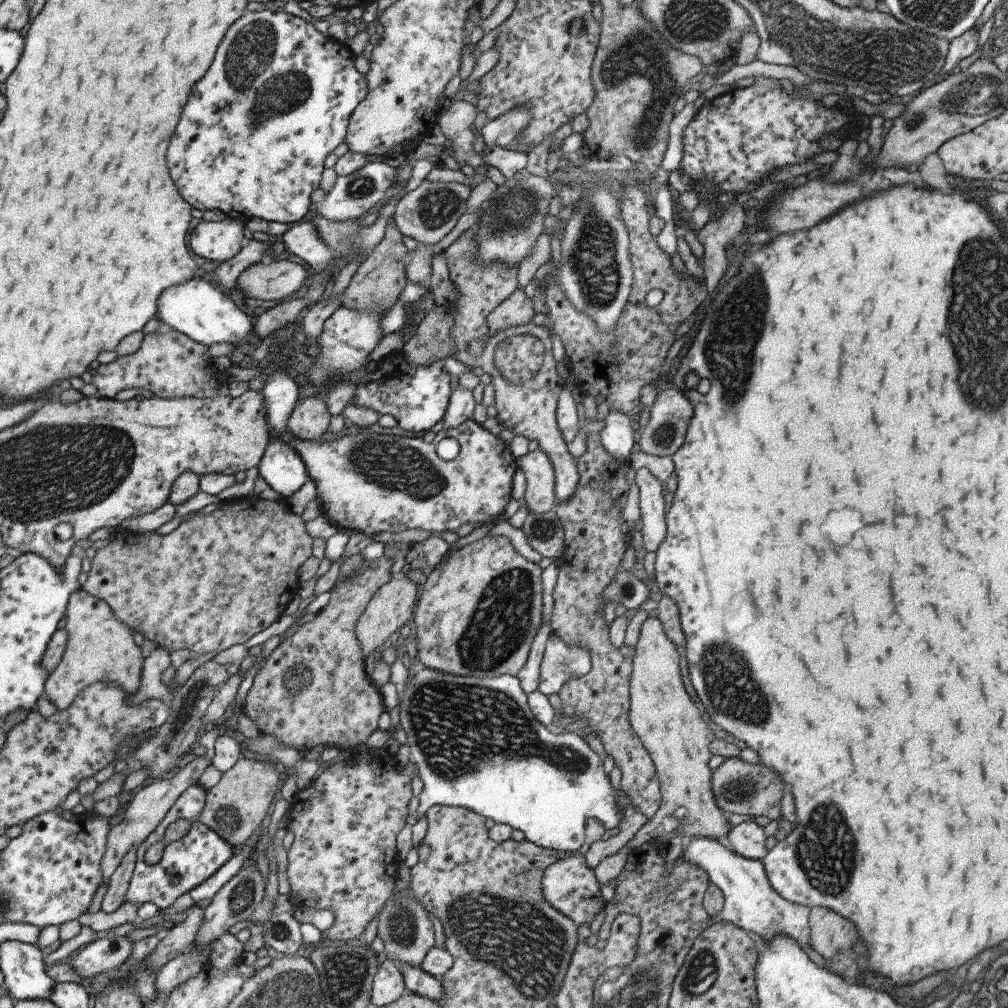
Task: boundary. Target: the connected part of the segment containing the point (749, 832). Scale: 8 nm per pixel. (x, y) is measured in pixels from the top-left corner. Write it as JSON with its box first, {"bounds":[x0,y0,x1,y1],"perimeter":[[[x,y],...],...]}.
{"bounds":[727,821,768,860],"perimeter":[[[754,821],[735,826],[727,837],[736,853],[747,859],[762,860],[768,854],[767,836],[764,829]]]}

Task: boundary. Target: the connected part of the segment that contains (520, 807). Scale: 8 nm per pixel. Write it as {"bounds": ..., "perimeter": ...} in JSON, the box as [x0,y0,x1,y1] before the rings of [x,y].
{"bounds":[398,668,635,854],"perimeter":[[[425,668],[417,672],[411,679],[408,679],[408,682],[403,687],[399,687],[398,695],[398,705],[400,705],[399,716],[401,718],[400,724],[405,732],[404,739],[407,740],[410,746],[409,760],[417,764],[419,770],[418,775],[422,780],[422,784],[424,784],[424,788],[418,796],[418,820],[416,824],[412,826],[412,845],[415,848],[419,847],[419,844],[427,834],[428,823],[425,814],[427,810],[434,805],[469,808],[481,814],[486,819],[491,818],[495,823],[508,823],[513,829],[524,832],[525,838],[536,843],[538,846],[554,849],[559,853],[568,850],[568,852],[572,852],[572,854],[578,854],[578,850],[580,850],[580,847],[584,844],[584,832],[586,832],[588,820],[597,818],[600,822],[604,823],[608,833],[612,834],[618,831],[620,819],[628,816],[635,808],[632,808],[632,804],[630,804],[631,807],[629,807],[624,814],[618,812],[616,794],[614,794],[610,780],[604,773],[602,756],[600,756],[597,751],[592,750],[584,738],[578,735],[578,732],[573,731],[568,734],[553,734],[550,732],[549,727],[542,725],[541,722],[532,715],[533,712],[527,703],[527,694],[520,686],[517,676],[500,675],[493,679],[475,679],[474,677],[460,678],[460,676],[450,676],[450,674],[444,674],[440,671]]]}

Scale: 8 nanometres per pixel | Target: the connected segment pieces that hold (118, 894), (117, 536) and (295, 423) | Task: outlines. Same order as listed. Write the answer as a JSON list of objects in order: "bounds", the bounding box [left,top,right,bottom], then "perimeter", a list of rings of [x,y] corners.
[{"bounds":[101,846,137,914],"perimeter":[[[137,846],[128,850],[126,856],[122,858],[118,868],[114,870],[114,874],[109,878],[110,885],[107,893],[105,893],[101,910],[107,914],[113,913],[117,910],[126,900],[125,896],[129,888],[129,883],[133,877],[133,871],[137,859]]]},{"bounds":[82,495,313,654],"perimeter":[[[248,495],[244,499],[235,501],[221,501],[218,508],[209,514],[200,514],[199,511],[192,511],[187,519],[183,518],[179,526],[166,535],[154,532],[128,533],[126,530],[116,530],[112,533],[111,539],[106,546],[99,548],[96,555],[91,560],[91,568],[87,573],[88,578],[83,583],[82,588],[91,595],[102,599],[108,603],[113,610],[113,615],[120,623],[129,627],[132,632],[142,632],[150,642],[155,642],[158,647],[162,647],[171,653],[180,649],[186,649],[196,654],[206,654],[207,652],[220,652],[230,649],[232,645],[246,642],[258,632],[268,628],[273,622],[279,620],[287,604],[298,596],[300,581],[298,579],[298,569],[306,559],[312,554],[313,538],[306,530],[305,520],[302,516],[295,514],[289,507],[289,503],[284,500],[276,500],[269,497],[262,498],[258,495]]]},{"bounds":[287,395,331,441],"perimeter":[[[320,395],[301,397],[295,404],[287,422],[287,430],[292,438],[317,441],[322,434],[328,431],[331,412]]]}]

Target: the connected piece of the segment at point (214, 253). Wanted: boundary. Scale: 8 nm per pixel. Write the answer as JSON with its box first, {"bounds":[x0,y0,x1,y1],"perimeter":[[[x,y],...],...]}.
{"bounds":[190,218,246,264],"perimeter":[[[232,218],[222,222],[202,221],[190,232],[190,248],[215,264],[236,256],[246,239],[242,233],[244,224]]]}

